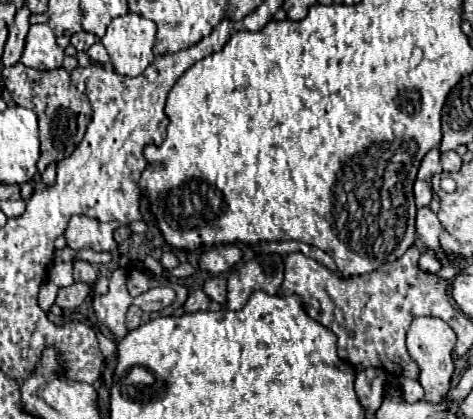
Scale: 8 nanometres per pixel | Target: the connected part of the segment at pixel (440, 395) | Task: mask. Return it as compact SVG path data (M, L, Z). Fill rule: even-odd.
M420 317L420 319L414 319L412 325L410 325L408 335L406 335L406 345L408 345L410 357L420 367L420 379L418 381L426 391L426 401L442 403L446 391L450 389L450 377L454 373L452 351L454 351L454 345L456 345L456 333L442 319Z

